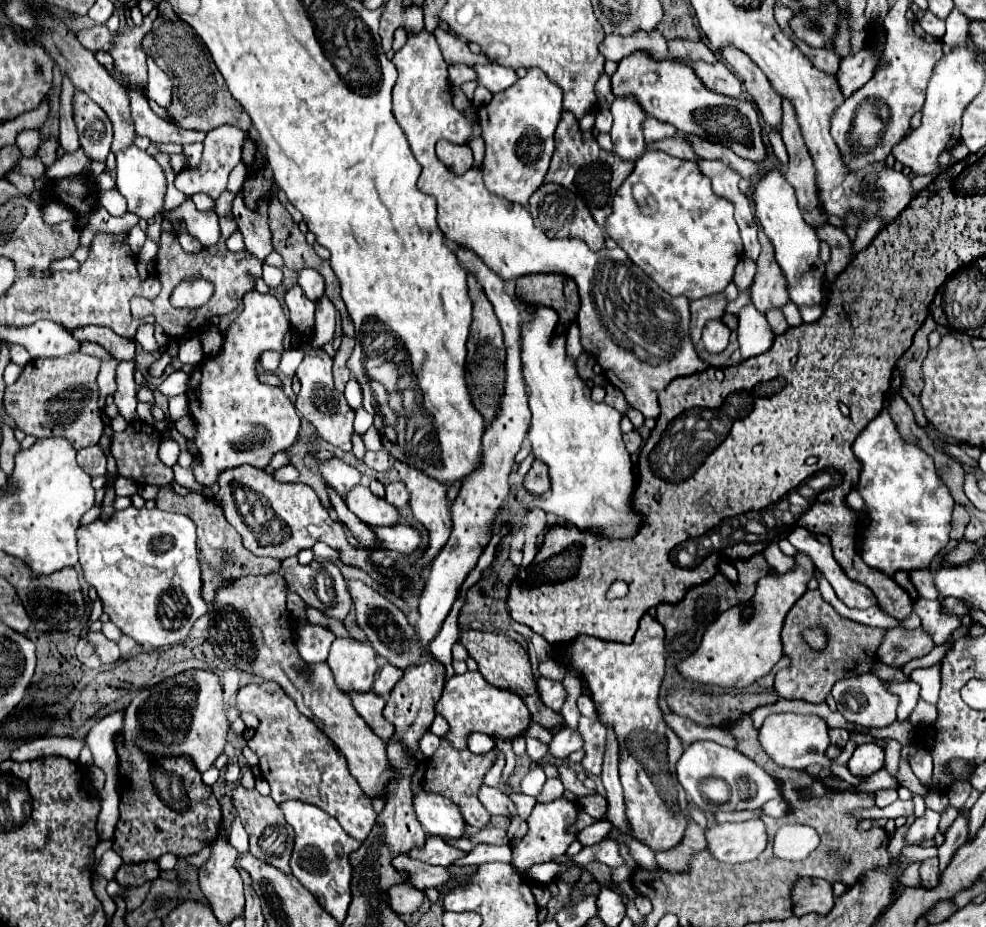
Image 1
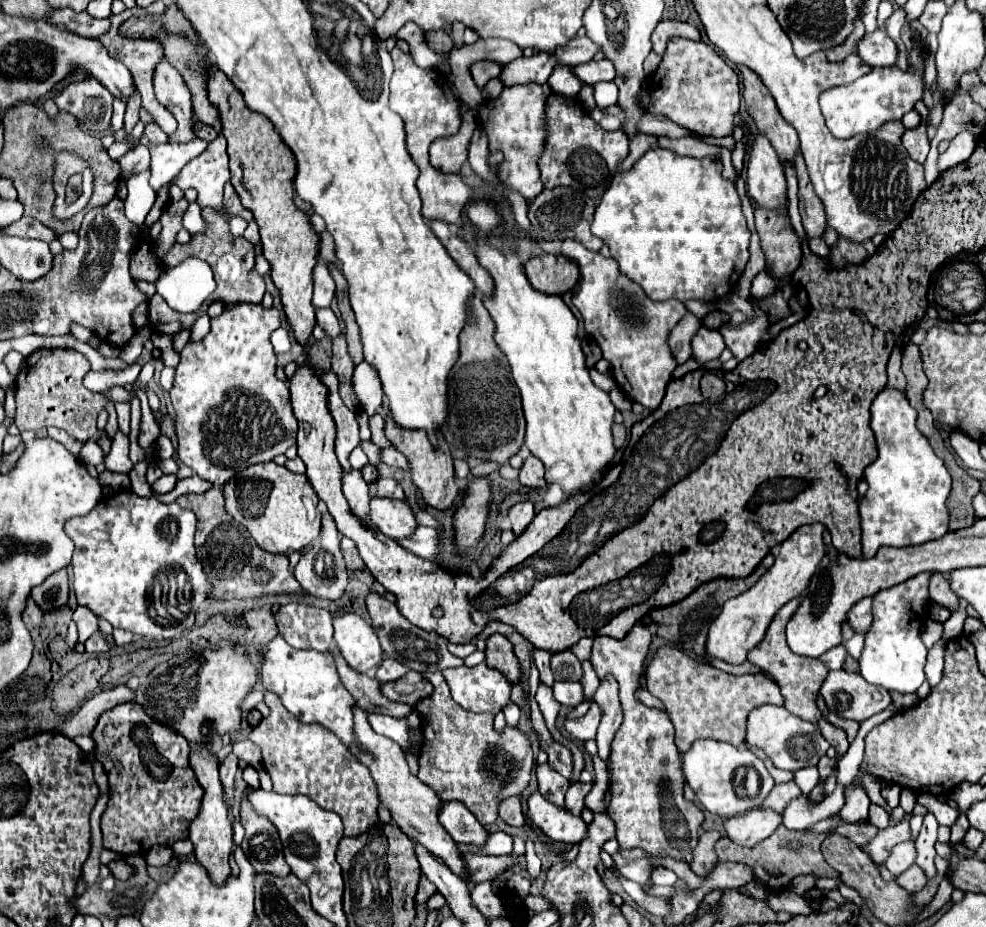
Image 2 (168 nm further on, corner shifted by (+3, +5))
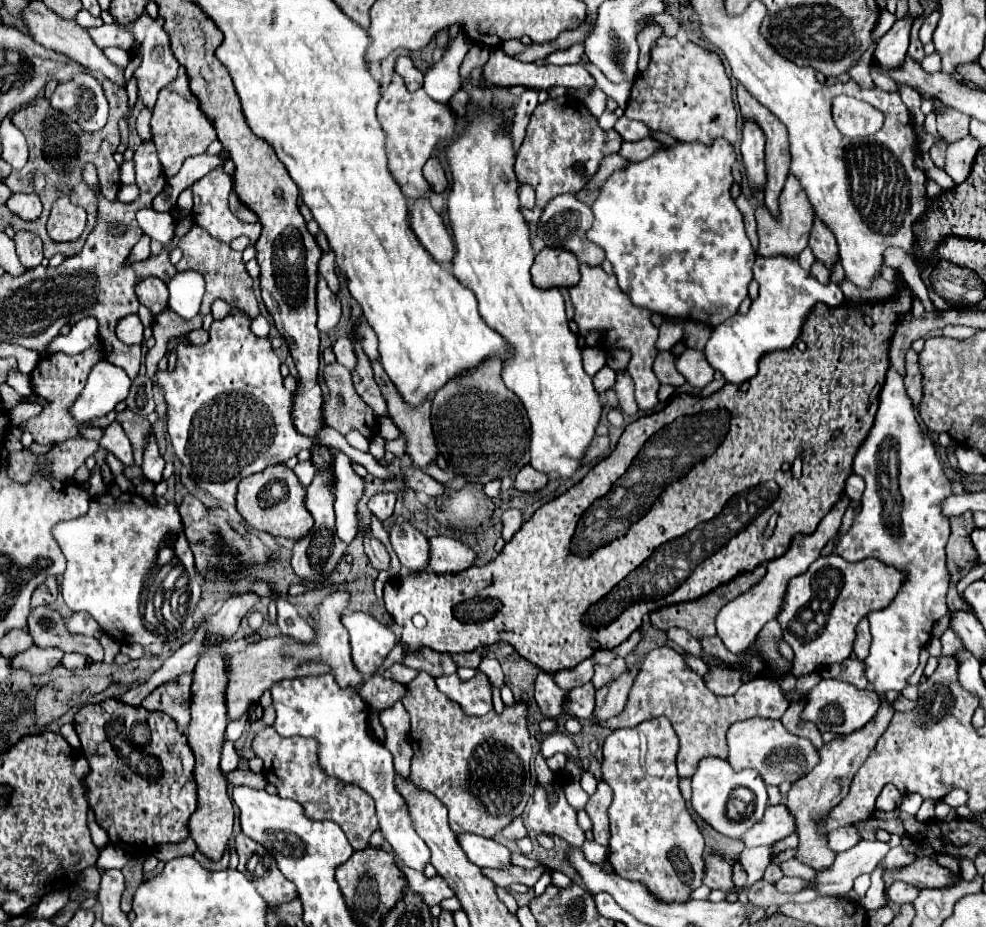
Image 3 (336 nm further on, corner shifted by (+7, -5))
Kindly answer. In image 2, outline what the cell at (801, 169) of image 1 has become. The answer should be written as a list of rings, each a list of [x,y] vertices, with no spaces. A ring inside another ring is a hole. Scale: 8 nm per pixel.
[[[797,154],[795,158],[795,170],[797,170],[797,180],[799,180],[799,212],[803,218],[805,234],[807,238],[823,238],[827,230],[827,216],[823,212],[825,208],[809,182],[807,168],[801,154]]]

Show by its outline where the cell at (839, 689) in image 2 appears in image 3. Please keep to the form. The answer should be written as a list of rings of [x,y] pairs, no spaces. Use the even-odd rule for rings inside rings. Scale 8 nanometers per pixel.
[[[821,680],[817,686],[809,690],[801,718],[815,722],[821,732],[831,730],[837,734],[851,734],[855,730],[861,730],[867,722],[871,722],[879,706],[881,698],[873,690],[857,690],[855,686],[849,686],[841,680]]]

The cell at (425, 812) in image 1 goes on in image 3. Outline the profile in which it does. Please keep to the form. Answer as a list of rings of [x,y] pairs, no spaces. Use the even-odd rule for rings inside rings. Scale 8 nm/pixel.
[[[461,832],[457,834],[457,842],[459,846],[465,850],[467,858],[477,864],[477,866],[487,866],[487,868],[503,868],[509,866],[509,850],[495,842],[493,838],[485,838],[485,836],[477,836],[471,832]]]

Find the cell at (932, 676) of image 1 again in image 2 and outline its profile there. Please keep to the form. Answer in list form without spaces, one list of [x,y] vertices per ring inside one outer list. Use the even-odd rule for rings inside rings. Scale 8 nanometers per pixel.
[[[939,640],[927,656],[927,664],[925,664],[925,676],[929,680],[931,686],[937,686],[941,676],[943,676],[943,652],[945,652],[945,642]]]

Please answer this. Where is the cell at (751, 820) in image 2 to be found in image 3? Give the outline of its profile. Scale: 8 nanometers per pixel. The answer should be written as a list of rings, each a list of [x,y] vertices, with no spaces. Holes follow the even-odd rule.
[[[783,804],[777,806],[767,806],[765,816],[753,824],[753,828],[749,828],[743,834],[743,844],[747,848],[753,846],[763,846],[763,844],[775,844],[779,840],[783,840],[785,836],[789,836],[795,830],[795,820],[789,814],[789,810]]]

